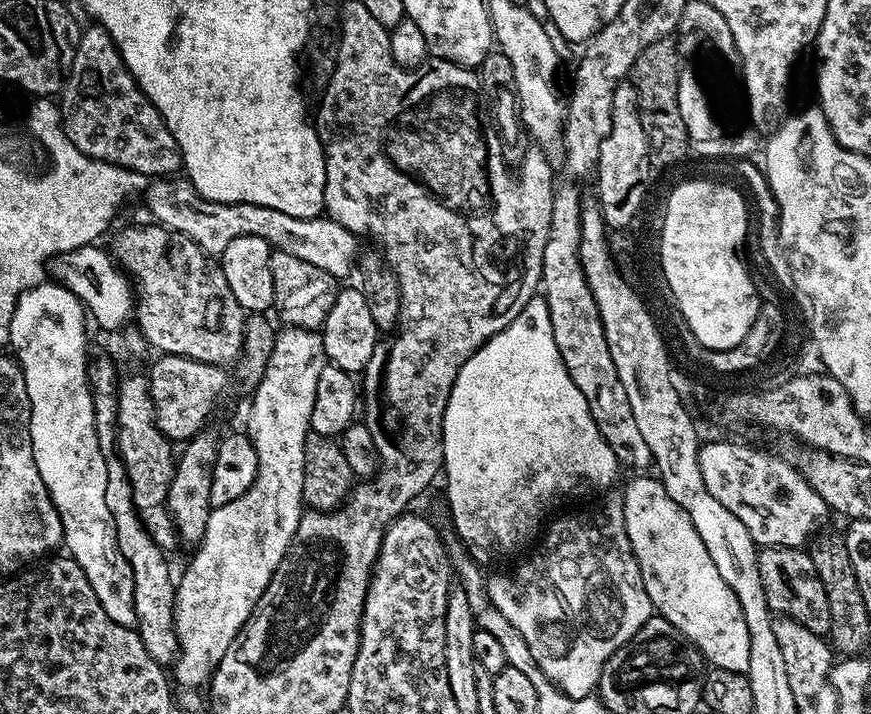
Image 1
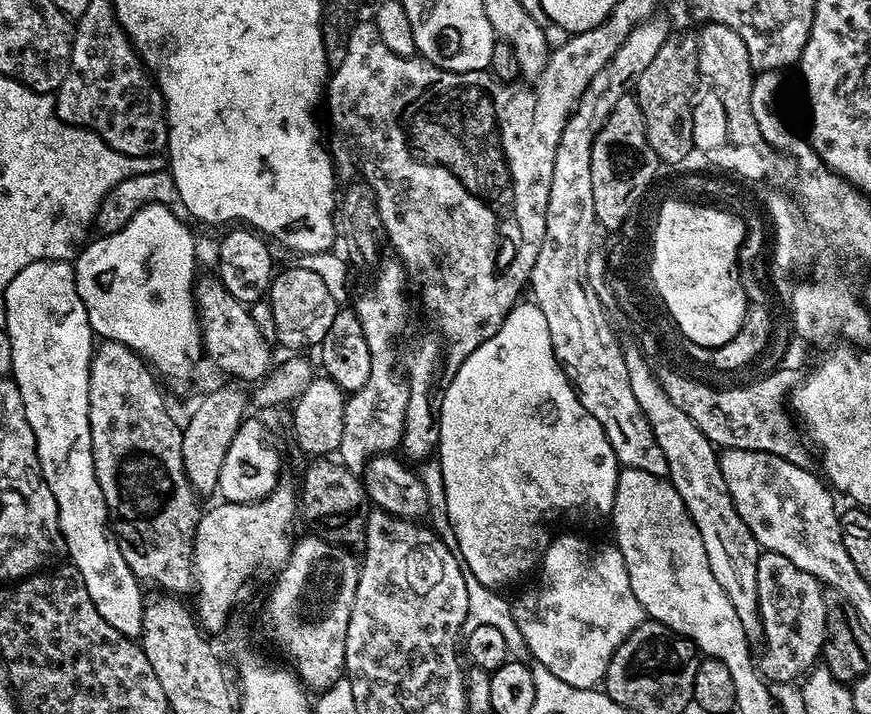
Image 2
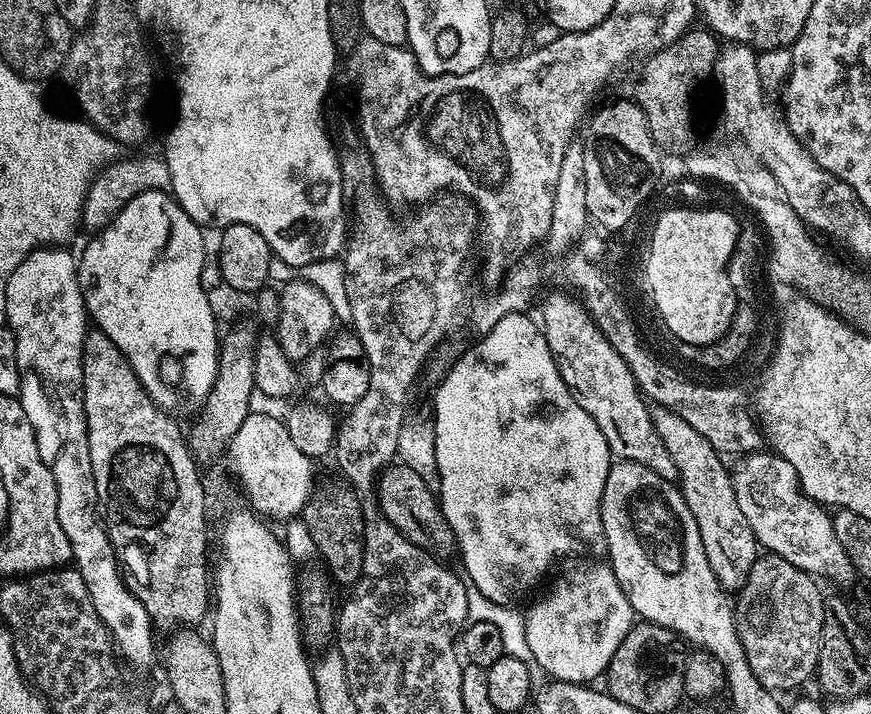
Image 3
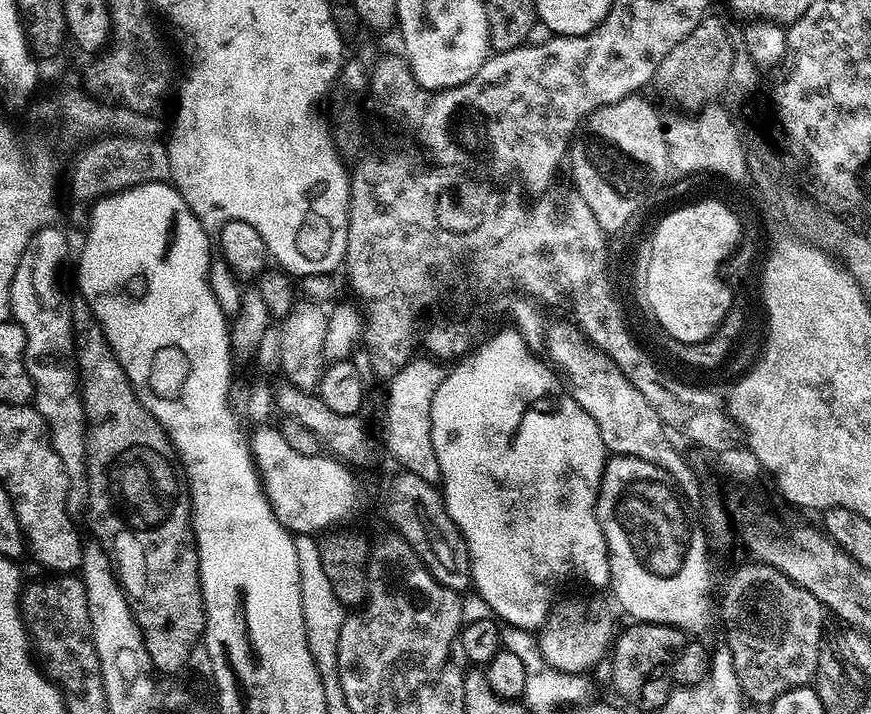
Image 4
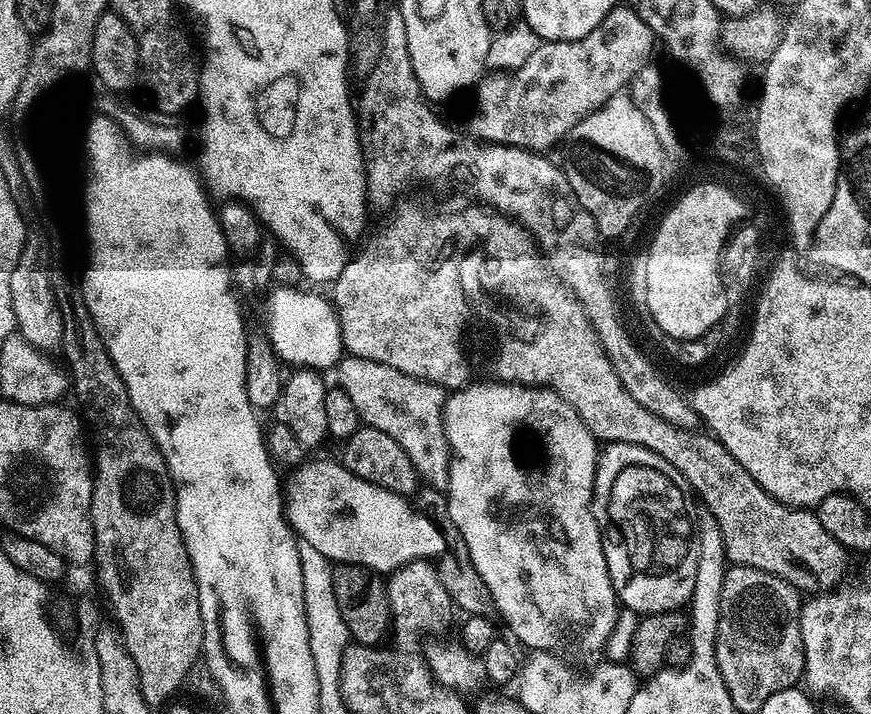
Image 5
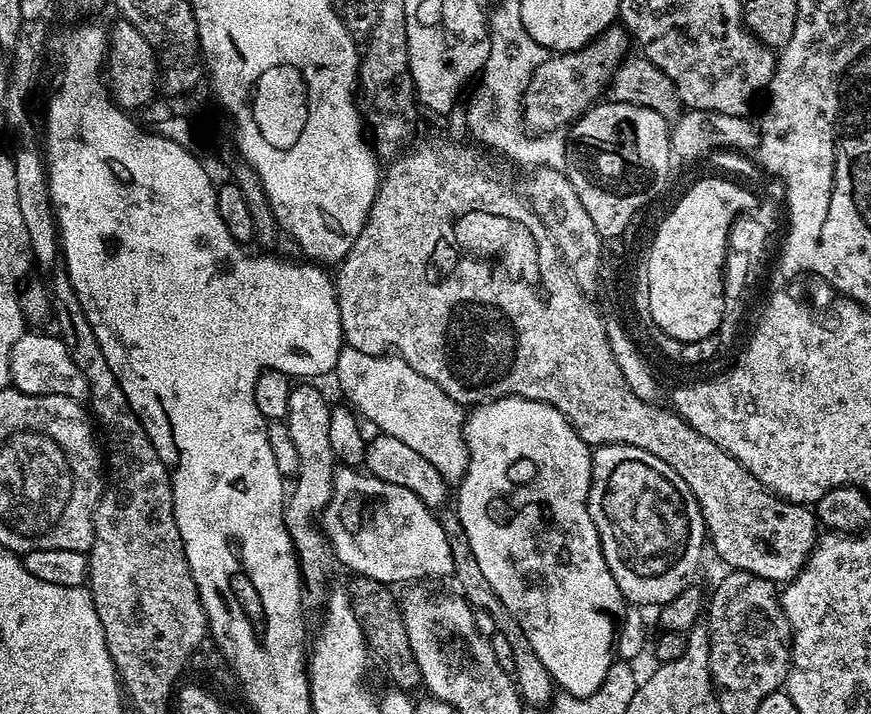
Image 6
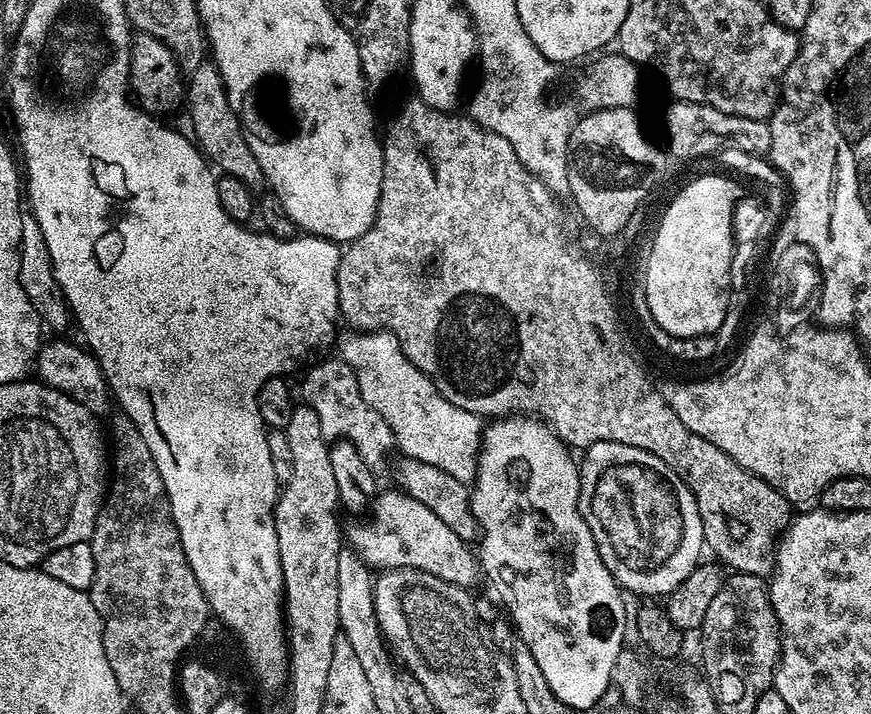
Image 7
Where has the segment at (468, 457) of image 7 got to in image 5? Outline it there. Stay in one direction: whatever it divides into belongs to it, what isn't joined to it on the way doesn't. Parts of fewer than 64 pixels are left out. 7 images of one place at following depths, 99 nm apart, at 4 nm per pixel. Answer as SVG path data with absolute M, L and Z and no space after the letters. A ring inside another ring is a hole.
M345 355L338 365L339 372L339 387L350 394L361 421L367 427L382 430L382 434L390 434L414 462L417 477L427 487L447 493L450 453L444 433L445 389L357 356Z

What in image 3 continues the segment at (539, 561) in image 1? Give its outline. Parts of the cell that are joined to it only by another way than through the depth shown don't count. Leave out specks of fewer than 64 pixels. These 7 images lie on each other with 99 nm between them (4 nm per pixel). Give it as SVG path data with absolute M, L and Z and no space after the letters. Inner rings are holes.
M607 563L584 564L568 572L524 617L526 639L538 660L543 675L562 684L591 685L605 675L614 658L614 650L622 646L622 638L632 629L634 613L618 578Z

